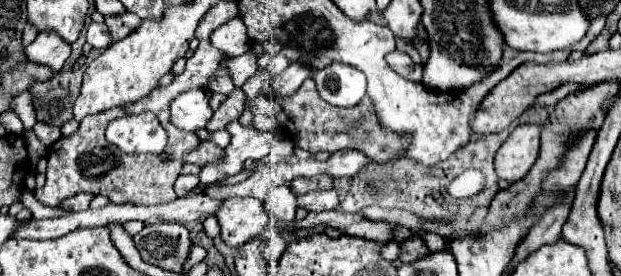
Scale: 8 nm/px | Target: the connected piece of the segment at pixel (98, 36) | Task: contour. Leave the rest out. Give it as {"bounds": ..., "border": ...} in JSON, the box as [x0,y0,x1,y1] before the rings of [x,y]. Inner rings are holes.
{"bounds":[87,23,111,49],"border":[[[91,23],[87,27],[87,43],[91,43],[93,49],[107,49],[111,41],[111,33],[105,23]]]}

